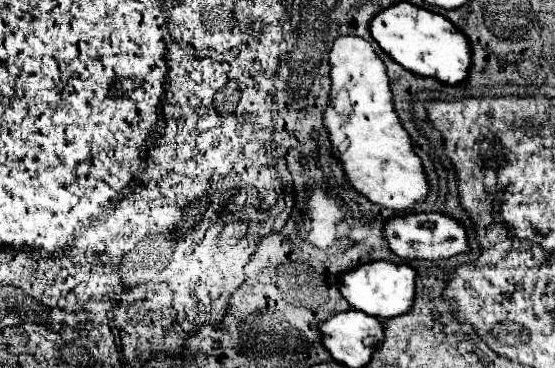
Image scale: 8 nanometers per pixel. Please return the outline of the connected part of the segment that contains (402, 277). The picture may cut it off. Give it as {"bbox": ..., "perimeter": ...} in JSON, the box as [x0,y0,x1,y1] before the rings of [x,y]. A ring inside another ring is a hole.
{"bbox":[338,261,416,319],"perimeter":[[[372,261],[372,263],[360,265],[348,275],[342,275],[338,287],[340,287],[340,293],[354,309],[366,315],[374,315],[378,319],[392,319],[392,317],[410,313],[414,307],[416,269],[412,269],[412,265],[406,265],[406,263],[398,265],[392,261]]]}

